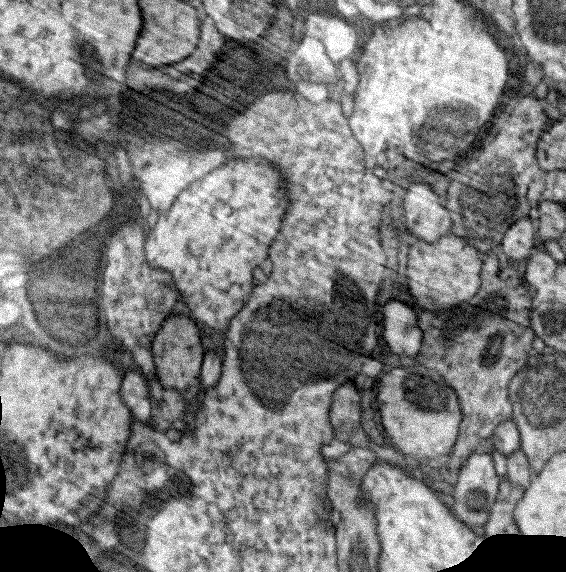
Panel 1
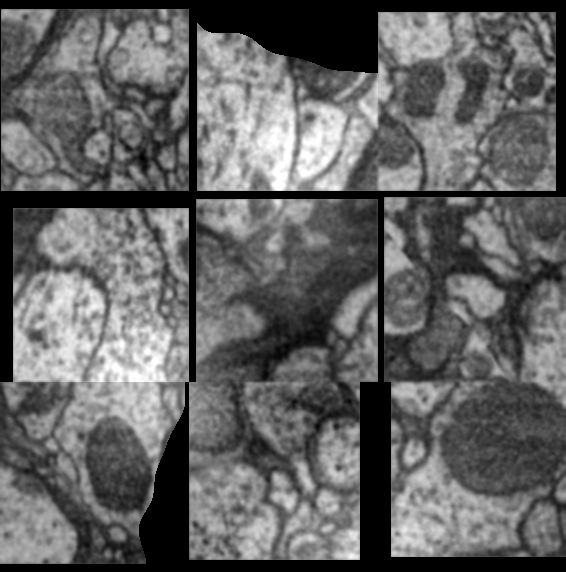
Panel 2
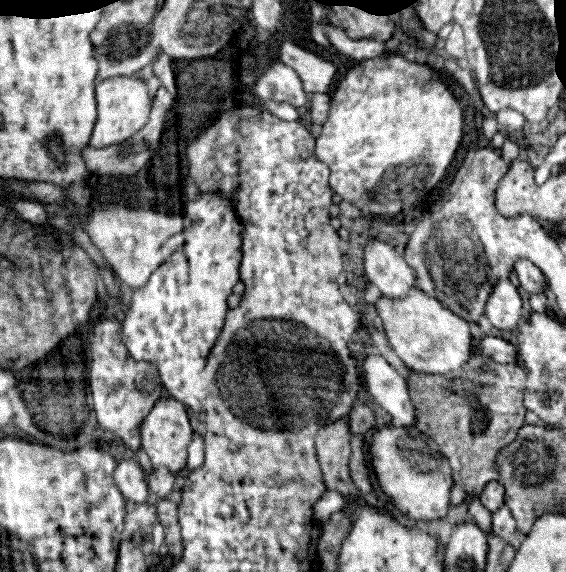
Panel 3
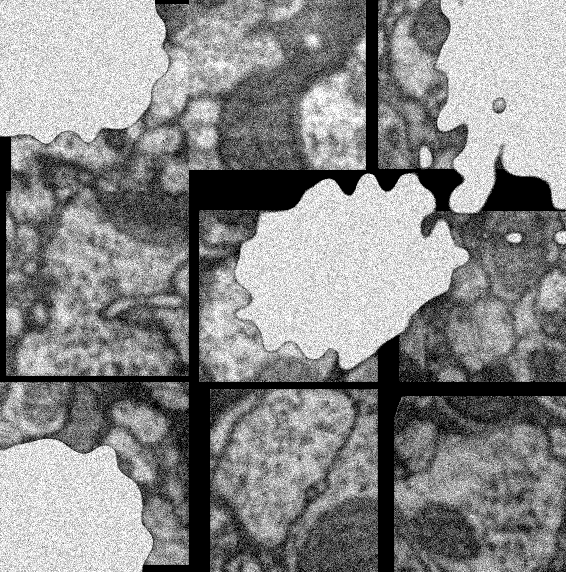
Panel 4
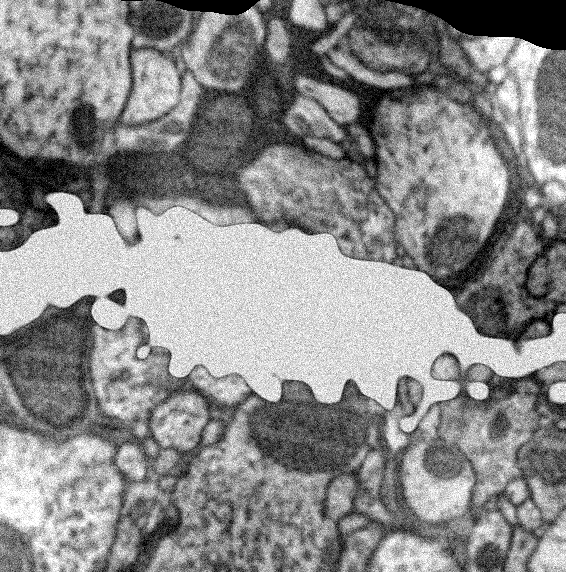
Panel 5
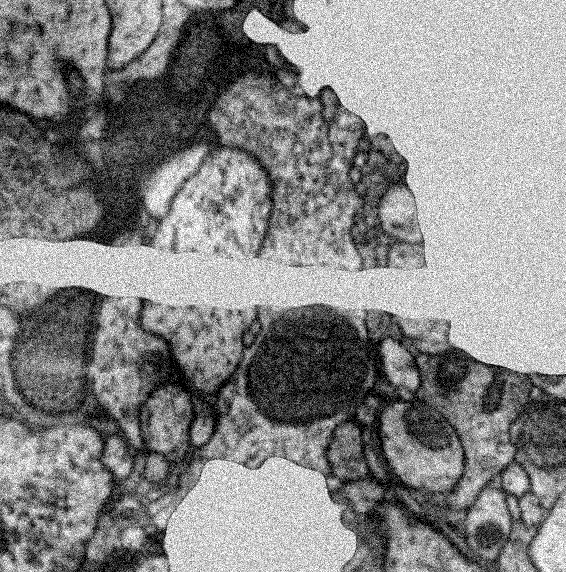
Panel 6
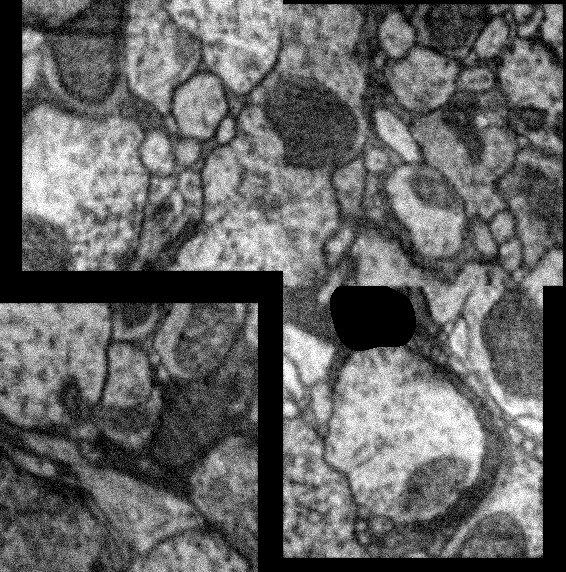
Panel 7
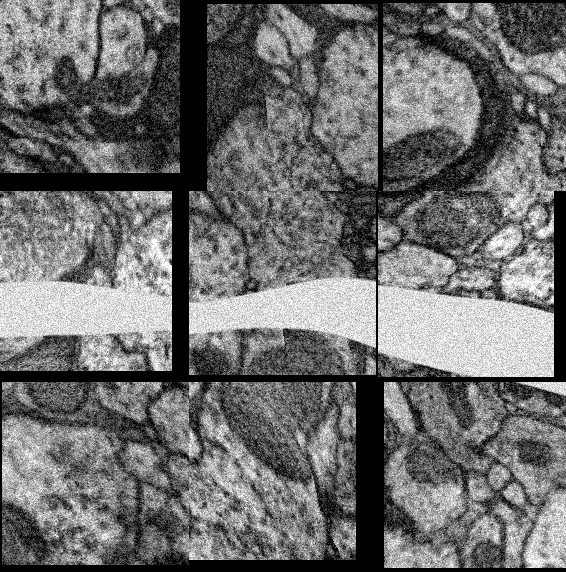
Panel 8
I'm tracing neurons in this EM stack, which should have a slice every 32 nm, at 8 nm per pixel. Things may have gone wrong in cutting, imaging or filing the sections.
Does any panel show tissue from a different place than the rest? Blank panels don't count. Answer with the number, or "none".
none

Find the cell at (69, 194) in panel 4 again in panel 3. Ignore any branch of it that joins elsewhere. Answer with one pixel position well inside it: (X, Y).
(197, 447)

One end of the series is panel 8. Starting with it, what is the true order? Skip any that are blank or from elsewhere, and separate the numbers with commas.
8, 7, 3, 5, 1, 6, 2, 4

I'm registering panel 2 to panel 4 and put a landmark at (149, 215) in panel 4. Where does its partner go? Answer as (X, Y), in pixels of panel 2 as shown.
(493, 466)

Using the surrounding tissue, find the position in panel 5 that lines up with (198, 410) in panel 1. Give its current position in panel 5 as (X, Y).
(195, 458)

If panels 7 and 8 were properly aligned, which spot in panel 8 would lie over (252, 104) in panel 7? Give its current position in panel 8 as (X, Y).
(207, 406)

